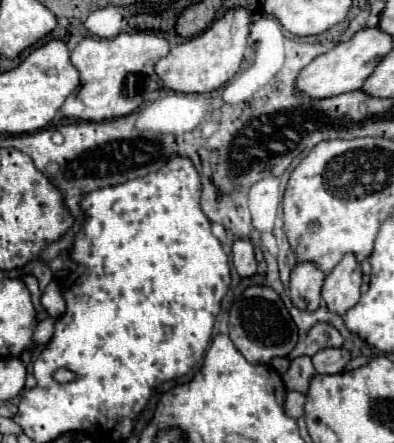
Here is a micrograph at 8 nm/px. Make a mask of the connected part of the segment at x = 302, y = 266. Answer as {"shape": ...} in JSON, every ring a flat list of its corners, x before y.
{"shape":[[299,262,291,272,291,300,301,310,317,310,321,304,321,288,325,272,313,262]]}

